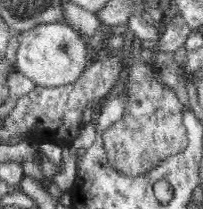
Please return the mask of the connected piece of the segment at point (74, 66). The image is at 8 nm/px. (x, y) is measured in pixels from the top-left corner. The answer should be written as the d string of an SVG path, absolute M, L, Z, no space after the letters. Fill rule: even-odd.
M47 22L37 25L37 27L30 30L26 30L18 36L20 37L20 45L18 45L18 51L16 53L16 67L22 74L26 75L28 79L31 79L36 86L44 88L70 86L77 81L82 71L85 71L91 57L89 49L83 41L83 37L74 29L71 29L66 23Z

